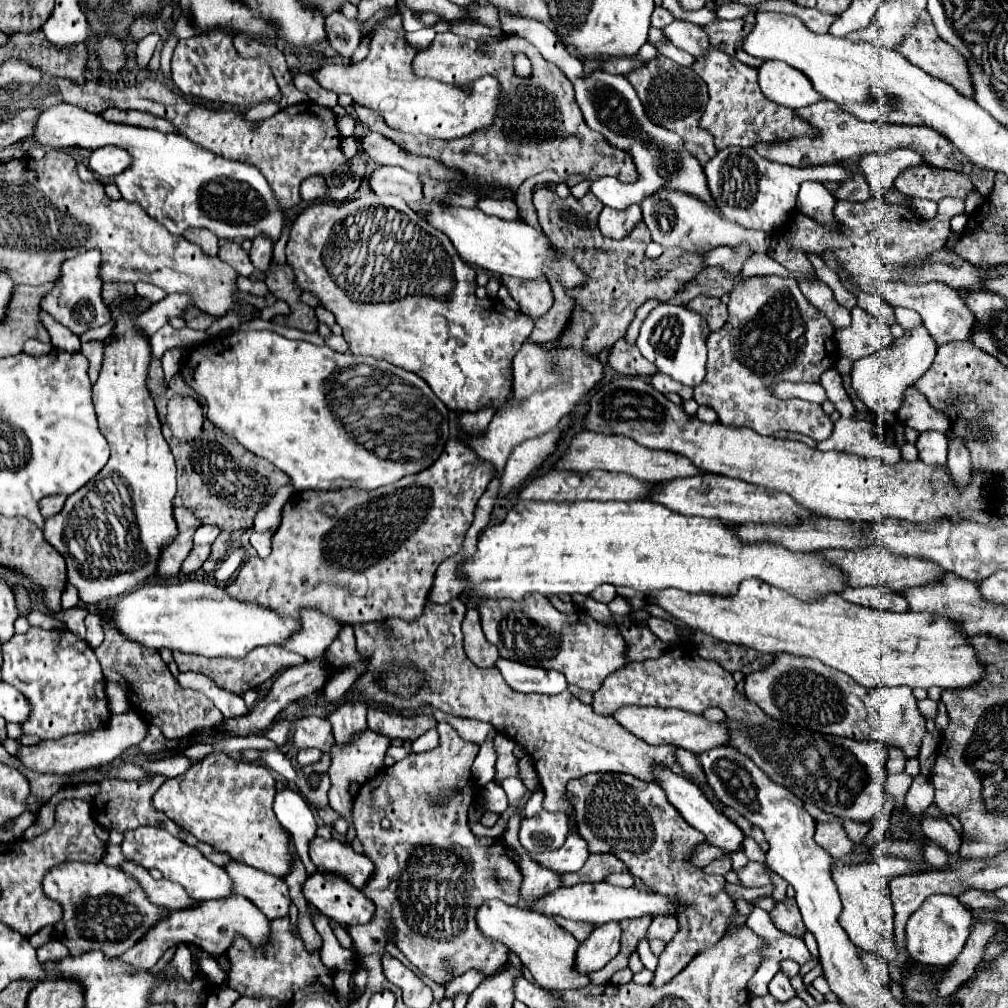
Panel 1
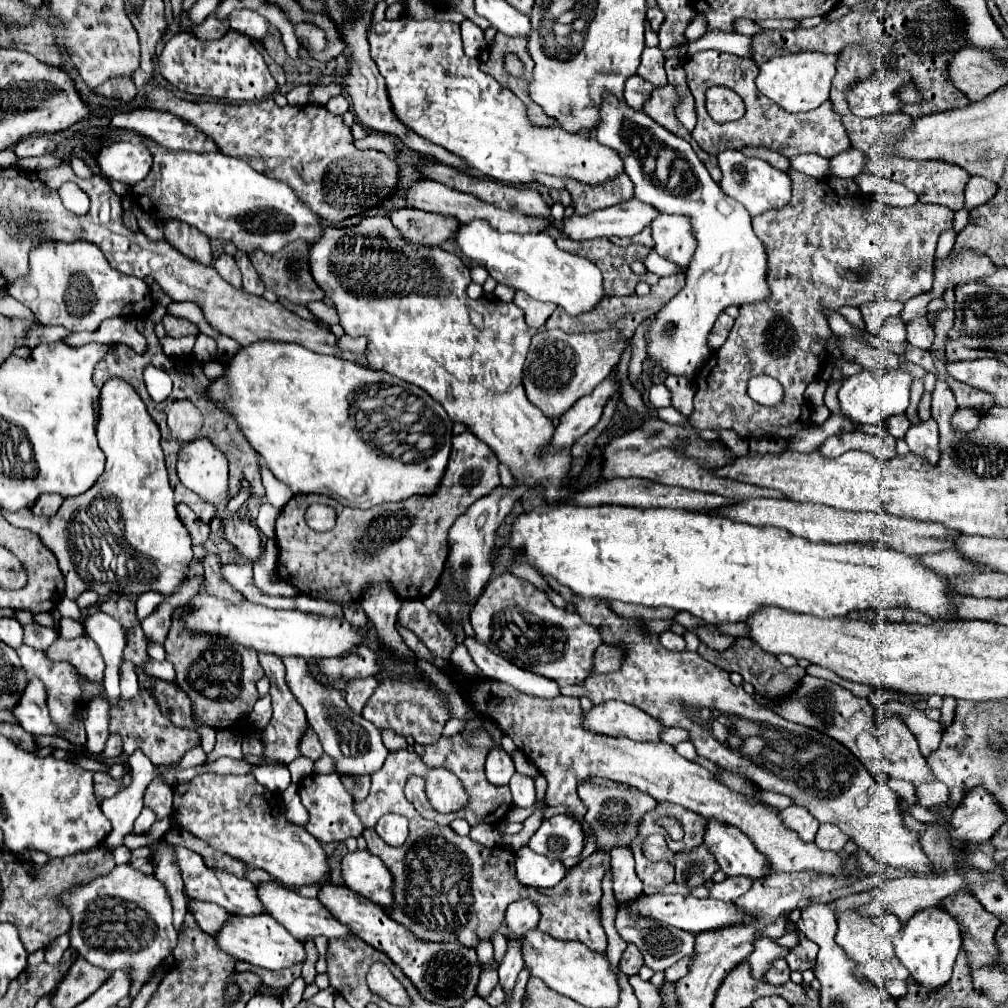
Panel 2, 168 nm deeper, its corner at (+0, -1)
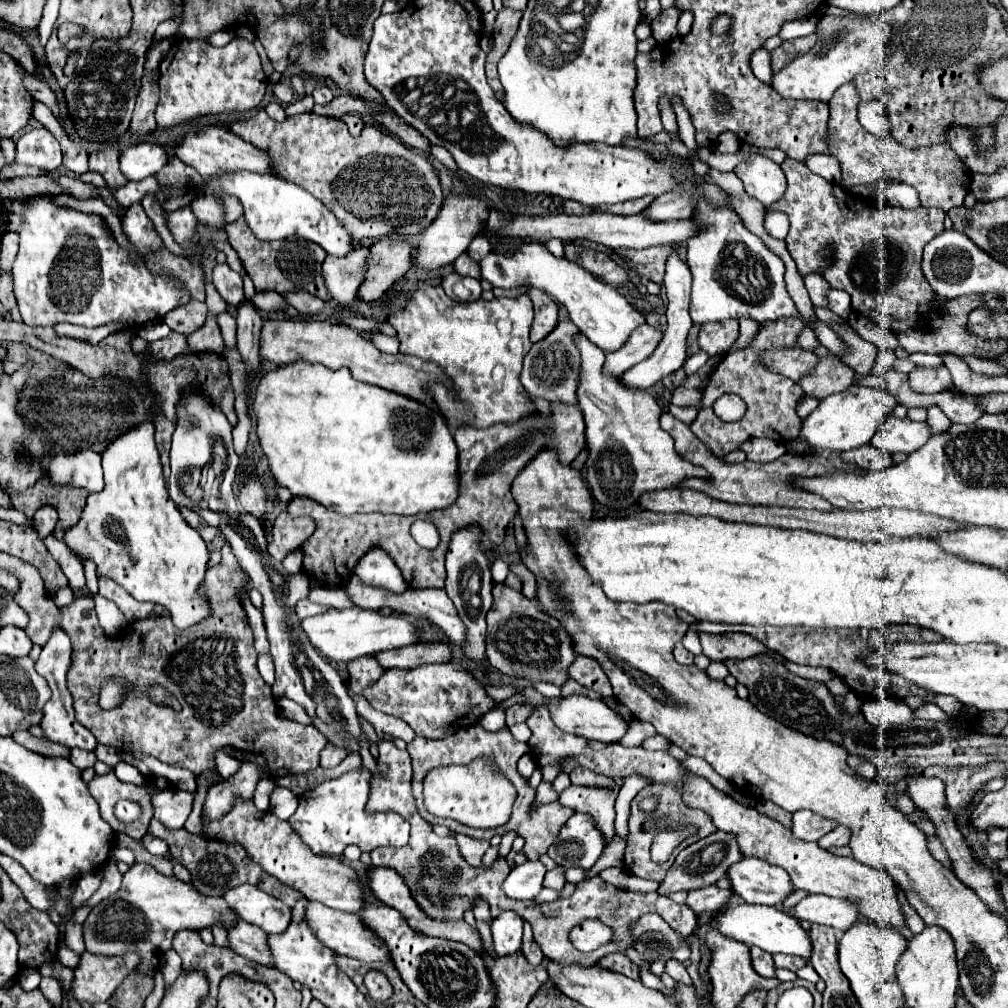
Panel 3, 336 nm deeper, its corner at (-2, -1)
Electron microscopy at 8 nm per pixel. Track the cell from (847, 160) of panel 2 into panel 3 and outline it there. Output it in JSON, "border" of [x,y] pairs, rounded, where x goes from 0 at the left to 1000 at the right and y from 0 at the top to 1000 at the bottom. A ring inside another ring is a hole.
{"border":[[[808,153],[808,155],[800,157],[798,163],[808,173],[813,173],[821,181],[833,183],[833,161],[829,161],[829,157],[825,157],[825,153]]]}

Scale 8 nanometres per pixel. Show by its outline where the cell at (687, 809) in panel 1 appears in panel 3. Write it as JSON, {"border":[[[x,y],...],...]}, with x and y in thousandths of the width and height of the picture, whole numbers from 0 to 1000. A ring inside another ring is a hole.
{"border":[[[738,849],[726,857],[722,871],[730,887],[742,897],[772,899],[786,885],[782,865],[750,849]]]}

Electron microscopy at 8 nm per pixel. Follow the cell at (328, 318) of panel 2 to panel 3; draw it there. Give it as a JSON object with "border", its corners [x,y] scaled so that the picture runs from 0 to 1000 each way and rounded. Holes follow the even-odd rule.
{"border":[[[288,290],[288,292],[282,292],[282,296],[286,298],[288,304],[292,304],[298,312],[304,312],[304,313],[312,313],[321,308],[321,300],[306,290]]]}

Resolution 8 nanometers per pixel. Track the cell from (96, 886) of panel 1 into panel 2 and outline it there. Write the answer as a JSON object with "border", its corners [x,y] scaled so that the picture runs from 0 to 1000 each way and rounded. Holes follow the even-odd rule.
{"border":[[[127,857],[115,859],[109,869],[65,885],[62,895],[69,899],[71,907],[69,938],[97,960],[123,962],[129,970],[127,988],[131,992],[175,938],[177,927],[171,919],[171,895],[165,879]]]}

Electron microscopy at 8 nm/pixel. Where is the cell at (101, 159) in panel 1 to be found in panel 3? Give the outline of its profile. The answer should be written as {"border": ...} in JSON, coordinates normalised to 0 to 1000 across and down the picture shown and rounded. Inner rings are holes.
{"border":[[[133,141],[119,153],[119,169],[127,179],[153,175],[165,161],[165,151],[153,141]]]}

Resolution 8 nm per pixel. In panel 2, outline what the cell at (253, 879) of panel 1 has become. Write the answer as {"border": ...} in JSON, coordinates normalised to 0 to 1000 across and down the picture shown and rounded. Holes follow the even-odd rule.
{"border":[[[266,875],[264,879],[256,879],[256,887],[260,891],[260,897],[264,899],[264,905],[268,905],[268,909],[272,909],[280,919],[284,919],[284,923],[288,923],[288,927],[294,929],[296,933],[304,933],[304,931],[312,931],[312,929],[321,929],[325,933],[327,931],[345,933],[349,929],[347,921],[341,919],[339,915],[335,915],[315,891],[300,891],[290,883],[278,881],[272,875]]]}

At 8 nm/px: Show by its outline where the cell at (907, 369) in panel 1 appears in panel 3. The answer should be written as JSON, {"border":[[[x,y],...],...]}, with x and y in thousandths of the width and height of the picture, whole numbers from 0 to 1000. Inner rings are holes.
{"border":[[[845,381],[837,389],[823,391],[821,395],[813,397],[813,403],[796,419],[794,433],[800,435],[810,446],[823,444],[823,446],[835,448],[835,446],[851,444],[865,437],[865,431],[871,427],[873,419],[877,419],[877,415],[885,411],[889,403],[891,403],[889,395],[881,391],[877,385]]]}

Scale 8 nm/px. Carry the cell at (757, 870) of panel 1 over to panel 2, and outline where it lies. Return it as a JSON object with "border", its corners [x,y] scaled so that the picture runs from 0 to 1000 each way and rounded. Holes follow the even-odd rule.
{"border":[[[720,871],[718,875],[712,875],[704,881],[704,891],[708,893],[732,893],[740,883],[744,883],[746,875],[740,875],[740,871]]]}

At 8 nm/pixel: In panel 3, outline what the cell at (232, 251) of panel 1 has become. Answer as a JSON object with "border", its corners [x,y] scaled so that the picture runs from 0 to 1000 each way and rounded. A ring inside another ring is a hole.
{"border":[[[214,262],[210,270],[210,280],[218,294],[226,300],[236,304],[242,298],[242,288],[240,288],[240,274],[232,270],[226,262]]]}

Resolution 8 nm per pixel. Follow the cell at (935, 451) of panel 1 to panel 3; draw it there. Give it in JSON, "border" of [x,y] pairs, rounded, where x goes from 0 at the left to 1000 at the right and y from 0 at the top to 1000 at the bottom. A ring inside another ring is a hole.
{"border":[[[881,413],[869,427],[865,440],[881,450],[905,450],[915,444],[923,437],[923,433],[925,425],[921,423],[921,419],[907,419],[903,415],[893,417],[889,413]]]}

